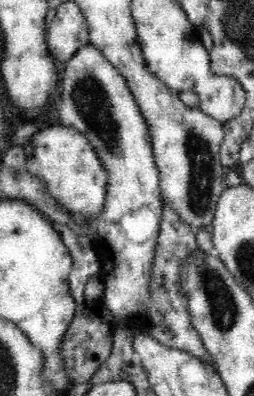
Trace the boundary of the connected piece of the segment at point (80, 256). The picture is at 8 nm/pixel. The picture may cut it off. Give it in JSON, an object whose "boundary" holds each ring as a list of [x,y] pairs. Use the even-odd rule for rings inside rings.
{"boundary":[[[52,222],[54,231],[57,231],[68,248],[73,259],[72,271],[69,275],[69,288],[76,305],[83,305],[85,299],[85,289],[92,276],[101,272],[101,261],[94,247],[84,246],[76,232],[66,225]]]}

